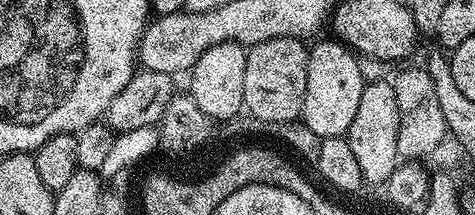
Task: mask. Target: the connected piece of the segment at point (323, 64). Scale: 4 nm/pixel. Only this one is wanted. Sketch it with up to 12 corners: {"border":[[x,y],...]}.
{"border":[[336,38],[308,49],[303,123],[345,136],[367,83]]}

